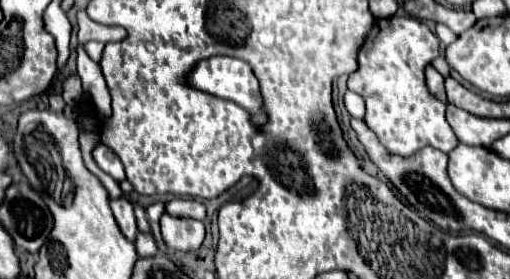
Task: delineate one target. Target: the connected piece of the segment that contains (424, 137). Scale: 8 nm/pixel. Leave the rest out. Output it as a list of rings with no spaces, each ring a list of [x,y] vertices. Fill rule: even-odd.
[[[392,16],[392,18],[376,20],[374,28],[366,36],[358,52],[358,70],[350,74],[348,90],[360,94],[366,100],[364,122],[378,136],[380,144],[384,144],[392,154],[412,156],[424,146],[434,146],[442,152],[450,152],[458,144],[458,138],[454,136],[444,116],[446,106],[436,96],[430,94],[430,90],[426,88],[426,80],[424,80],[424,68],[440,54],[442,50],[440,50],[440,40],[436,38],[436,34],[432,34],[426,24],[410,16]]]

